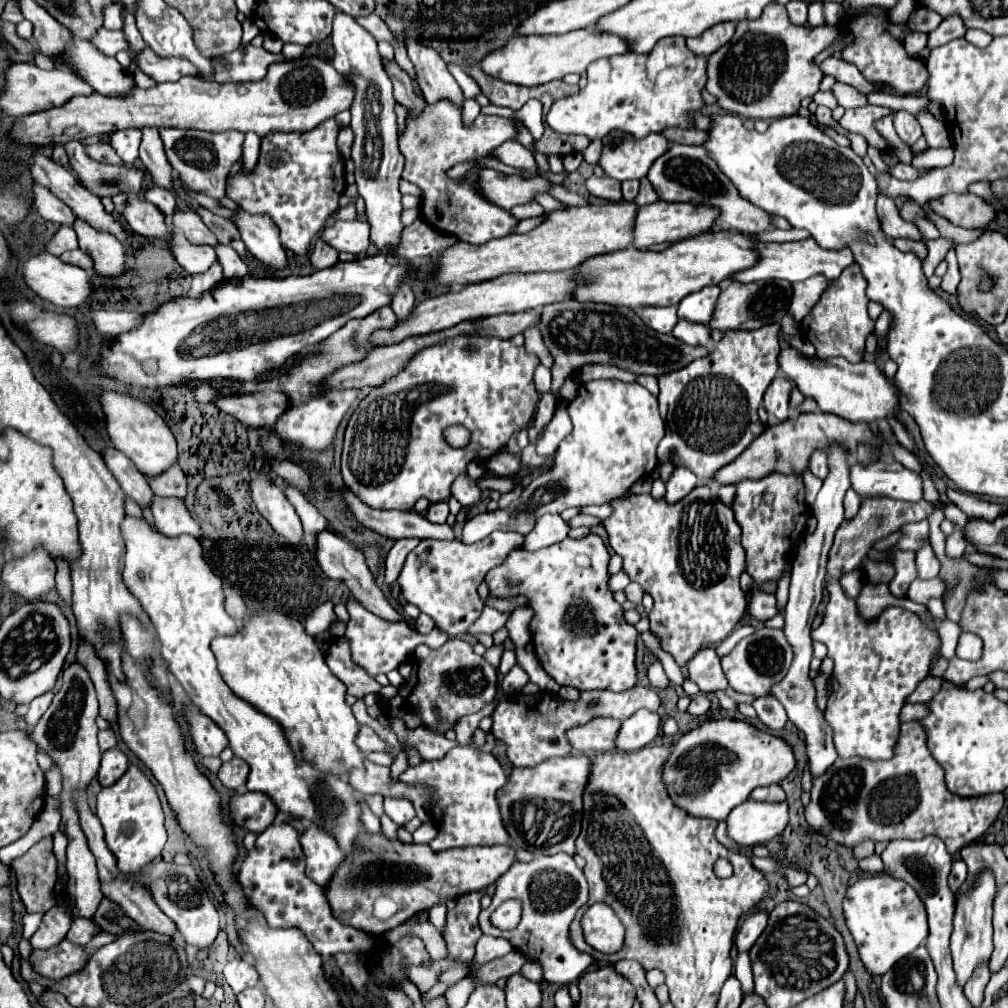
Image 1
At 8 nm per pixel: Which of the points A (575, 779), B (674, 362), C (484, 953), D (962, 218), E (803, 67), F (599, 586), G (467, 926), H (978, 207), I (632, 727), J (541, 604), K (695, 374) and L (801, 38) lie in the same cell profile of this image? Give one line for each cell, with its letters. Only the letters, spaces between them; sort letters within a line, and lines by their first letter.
A
B
C
D H
E L
F J
G
I
K

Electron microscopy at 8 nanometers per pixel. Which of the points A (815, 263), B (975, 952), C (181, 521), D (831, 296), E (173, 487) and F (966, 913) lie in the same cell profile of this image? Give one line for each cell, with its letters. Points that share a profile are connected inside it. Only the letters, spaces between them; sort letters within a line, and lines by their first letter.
A
B F
C
D
E

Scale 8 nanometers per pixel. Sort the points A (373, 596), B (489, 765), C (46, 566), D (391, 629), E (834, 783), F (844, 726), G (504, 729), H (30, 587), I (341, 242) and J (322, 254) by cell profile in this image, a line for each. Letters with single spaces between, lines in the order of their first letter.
A
B
C H
D
E
F
G
I
J

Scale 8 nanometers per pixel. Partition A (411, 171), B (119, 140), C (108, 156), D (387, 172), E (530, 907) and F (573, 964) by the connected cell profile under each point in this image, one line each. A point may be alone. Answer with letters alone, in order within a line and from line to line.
A
B
C
D
E F

